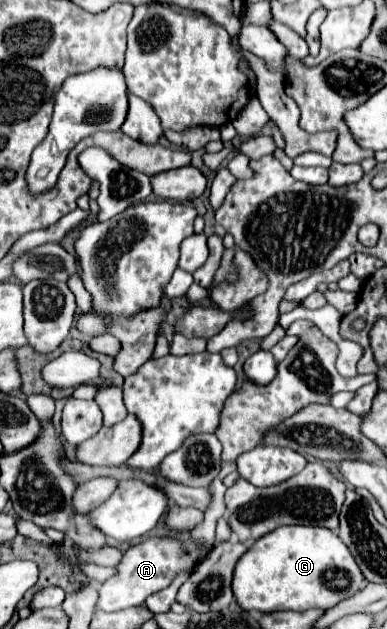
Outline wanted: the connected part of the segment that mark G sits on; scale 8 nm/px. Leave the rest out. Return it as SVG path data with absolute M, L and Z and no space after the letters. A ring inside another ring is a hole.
M288 525L288 527L278 527L276 531L270 531L268 535L260 537L240 559L240 563L236 565L236 575L232 581L232 589L234 589L234 597L238 601L238 605L244 611L280 611L280 609L292 609L292 611L306 611L306 609L330 609L336 603L340 603L342 599L350 597L356 593L356 589L362 587L364 583L364 575L358 567L358 563L354 561L352 553L348 551L348 547L342 543L342 539L324 529L324 527L306 527L306 525ZM338 577L348 577L348 587L340 589L336 585Z

